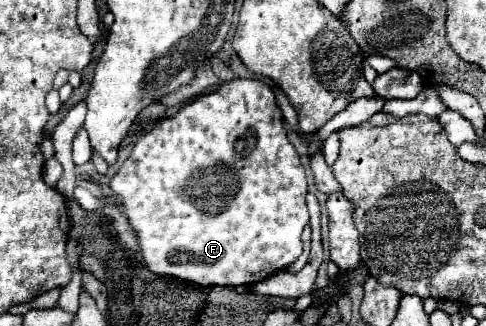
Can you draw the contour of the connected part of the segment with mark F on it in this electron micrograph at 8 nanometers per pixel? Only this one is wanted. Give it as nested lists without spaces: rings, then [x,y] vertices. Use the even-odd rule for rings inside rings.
[[[230,80],[224,82],[216,92],[202,94],[190,104],[186,104],[176,116],[162,118],[156,122],[156,126],[144,134],[134,150],[130,152],[128,160],[120,166],[116,176],[112,176],[112,190],[124,200],[124,212],[138,232],[140,250],[144,256],[144,262],[148,268],[156,268],[158,276],[172,276],[184,282],[192,282],[198,286],[242,286],[242,284],[256,284],[270,274],[276,274],[284,268],[288,268],[300,254],[302,254],[302,242],[300,234],[304,226],[308,224],[308,208],[306,208],[306,174],[300,164],[300,158],[294,150],[294,146],[288,140],[282,112],[276,104],[274,92],[268,84],[260,80]]]

